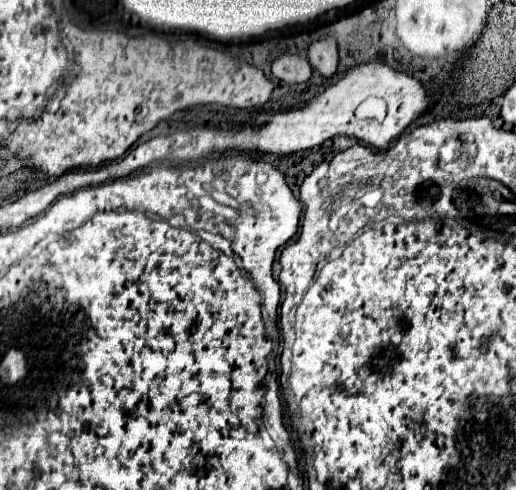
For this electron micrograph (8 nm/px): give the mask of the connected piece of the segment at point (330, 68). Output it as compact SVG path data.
M325 37L319 41L313 41L309 45L309 63L315 71L321 73L321 77L331 77L337 71L339 65L339 51L333 37Z

